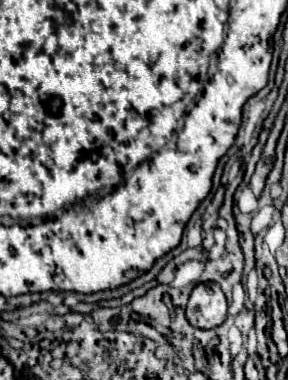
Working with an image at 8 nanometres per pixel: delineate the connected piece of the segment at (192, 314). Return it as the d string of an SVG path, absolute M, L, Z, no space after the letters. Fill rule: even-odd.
M210 282L210 284L198 284L192 290L186 308L186 318L192 326L204 330L216 328L224 322L226 314L228 314L228 304L220 286Z

